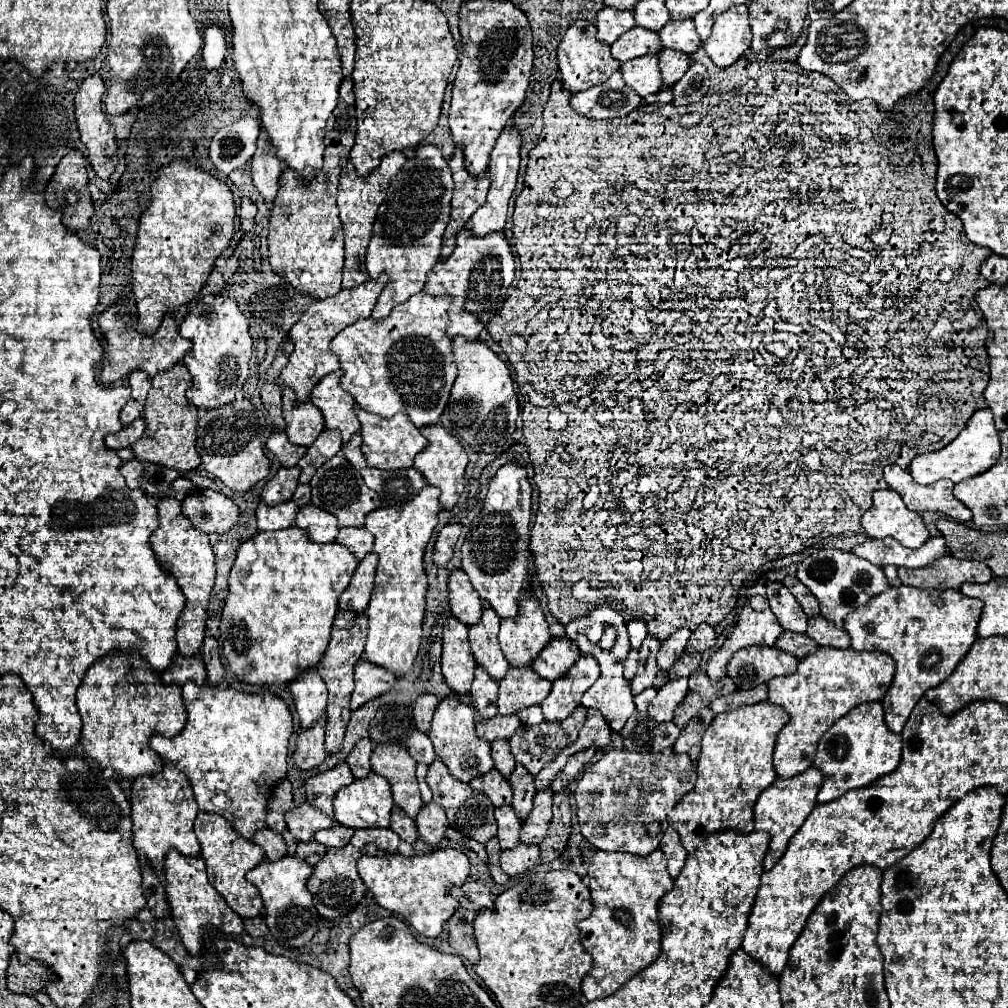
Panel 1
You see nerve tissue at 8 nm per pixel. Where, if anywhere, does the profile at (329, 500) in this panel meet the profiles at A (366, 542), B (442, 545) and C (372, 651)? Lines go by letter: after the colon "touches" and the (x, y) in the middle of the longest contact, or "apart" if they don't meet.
A: touches (351, 526)
B: apart
C: touches (369, 512)

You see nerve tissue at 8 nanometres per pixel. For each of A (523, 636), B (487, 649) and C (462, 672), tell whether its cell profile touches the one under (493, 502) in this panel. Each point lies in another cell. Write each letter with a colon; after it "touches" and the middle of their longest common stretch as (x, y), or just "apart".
A: touches (518, 605)
B: touches (493, 610)
C: apart

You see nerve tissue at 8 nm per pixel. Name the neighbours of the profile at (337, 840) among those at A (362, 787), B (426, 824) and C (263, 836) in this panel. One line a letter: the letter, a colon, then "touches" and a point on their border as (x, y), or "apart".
A: touches (345, 825)
B: apart
C: apart

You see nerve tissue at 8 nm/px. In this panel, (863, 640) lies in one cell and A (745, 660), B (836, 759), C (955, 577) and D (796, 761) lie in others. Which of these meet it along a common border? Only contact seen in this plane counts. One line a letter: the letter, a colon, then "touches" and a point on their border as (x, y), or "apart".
A: apart
B: touches (886, 722)
C: touches (930, 588)
D: touches (881, 652)

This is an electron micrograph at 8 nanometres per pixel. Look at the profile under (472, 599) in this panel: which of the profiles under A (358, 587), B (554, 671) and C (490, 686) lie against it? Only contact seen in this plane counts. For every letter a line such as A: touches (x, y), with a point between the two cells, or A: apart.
A: apart
B: apart
C: apart

